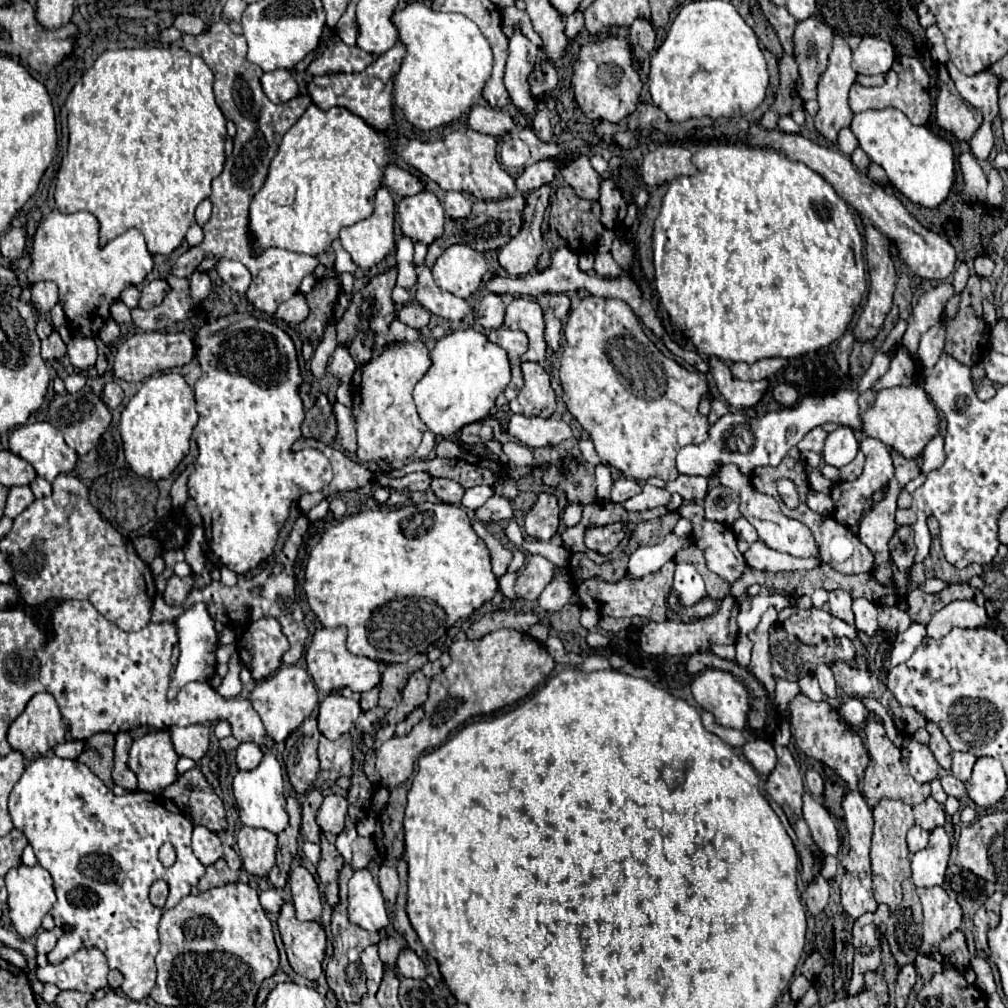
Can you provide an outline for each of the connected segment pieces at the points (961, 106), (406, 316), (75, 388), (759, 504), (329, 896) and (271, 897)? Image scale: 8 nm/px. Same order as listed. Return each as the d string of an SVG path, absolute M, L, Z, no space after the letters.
M945 65L938 70L938 82L936 123L954 133L958 141L970 141L982 123L982 113L960 99Z
M416 303L402 305L402 309L398 309L398 319L418 331L430 325L430 313L422 305L416 305Z
M72 373L72 375L68 375L68 377L64 379L64 383L66 383L66 391L68 391L68 393L78 393L78 391L84 387L86 379L84 379L80 373Z
M728 463L728 465L720 465L718 471L716 471L716 477L720 481L720 485L724 487L730 487L738 493L740 497L740 513L756 527L760 539L770 547L770 549L776 549L776 551L782 551L782 553L790 553L794 557L816 557L818 559L818 545L814 541L814 535L812 531L796 521L796 519L790 519L786 517L782 511L780 511L780 505L776 503L774 497L766 495L766 493L760 493L754 489L754 485L748 481L748 477L738 469L738 465L734 463Z
M320 833L320 839L322 839L320 841L322 853L320 853L320 861L318 861L316 869L318 869L318 877L320 877L322 885L324 885L326 901L330 905L336 905L338 903L338 871L342 869L344 859L336 851L336 847L332 843L328 843L324 833Z
M270 887L268 891L262 891L262 893L260 893L260 903L262 903L262 907L264 907L266 911L270 911L270 913L278 913L284 901L282 901L280 893L278 893L274 887Z

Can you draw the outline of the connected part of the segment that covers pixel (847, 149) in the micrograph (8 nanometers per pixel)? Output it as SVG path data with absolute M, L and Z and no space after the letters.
M844 127L844 129L838 133L838 149L840 149L844 155L850 155L856 147L858 147L858 139L856 139L854 133L850 131L850 127Z

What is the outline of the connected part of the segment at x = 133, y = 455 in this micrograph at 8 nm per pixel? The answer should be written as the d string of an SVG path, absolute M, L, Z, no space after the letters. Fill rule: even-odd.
M180 373L148 377L140 391L128 401L120 419L124 455L132 471L148 479L166 479L190 449L190 437L198 423L194 391Z

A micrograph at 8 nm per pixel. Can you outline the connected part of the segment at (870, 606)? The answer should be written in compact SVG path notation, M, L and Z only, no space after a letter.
M854 599L852 611L856 615L856 629L864 631L866 635L876 635L878 631L878 607L868 599Z

